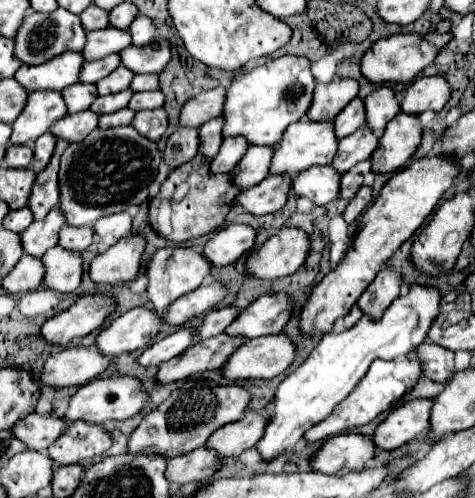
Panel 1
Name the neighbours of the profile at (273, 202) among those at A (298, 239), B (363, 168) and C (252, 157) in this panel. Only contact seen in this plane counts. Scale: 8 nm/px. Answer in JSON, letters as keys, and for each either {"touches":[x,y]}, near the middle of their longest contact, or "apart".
{"A":"apart","B":"apart","C":{"touches":[256,184]}}

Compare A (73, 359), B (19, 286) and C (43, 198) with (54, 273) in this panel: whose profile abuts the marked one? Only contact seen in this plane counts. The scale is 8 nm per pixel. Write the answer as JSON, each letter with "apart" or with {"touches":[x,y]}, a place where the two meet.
{"A":"apart","B":{"touches":[44,268]},"C":"apart"}

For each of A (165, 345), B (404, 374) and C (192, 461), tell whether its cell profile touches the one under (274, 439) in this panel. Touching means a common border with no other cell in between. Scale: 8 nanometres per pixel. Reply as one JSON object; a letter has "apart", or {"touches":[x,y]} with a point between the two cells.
{"A":"apart","B":{"touches":[356,385]},"C":"apart"}

